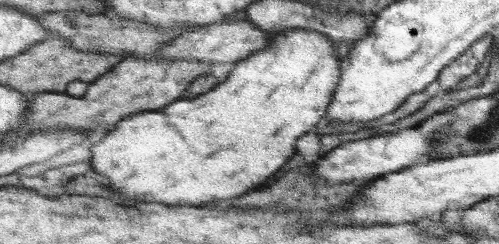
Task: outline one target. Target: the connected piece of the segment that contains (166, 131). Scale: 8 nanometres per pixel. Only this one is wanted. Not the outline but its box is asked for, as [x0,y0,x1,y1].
[89,28,341,205]

